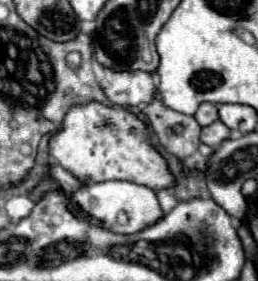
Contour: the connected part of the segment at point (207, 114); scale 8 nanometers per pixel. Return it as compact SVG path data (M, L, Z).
M201 103L201 107L199 107L199 109L197 109L197 113L195 113L195 119L197 119L197 123L199 123L201 127L211 125L213 121L217 121L217 119L219 119L217 105L213 105L213 103Z

